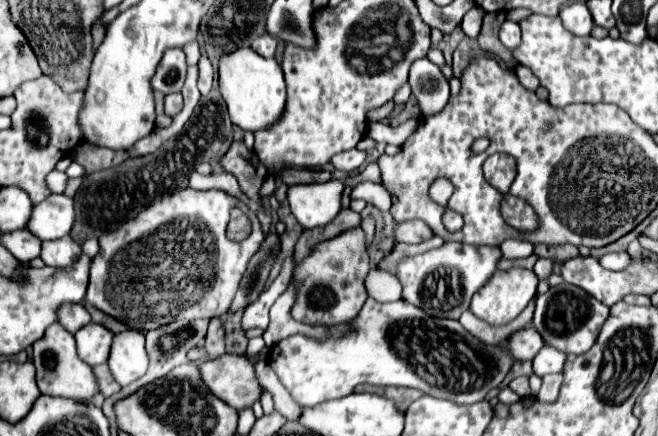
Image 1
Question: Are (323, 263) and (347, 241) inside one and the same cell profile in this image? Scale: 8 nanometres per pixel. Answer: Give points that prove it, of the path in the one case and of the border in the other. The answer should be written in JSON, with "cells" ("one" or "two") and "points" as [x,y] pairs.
{"cells":"one","points":[[333,251]]}

